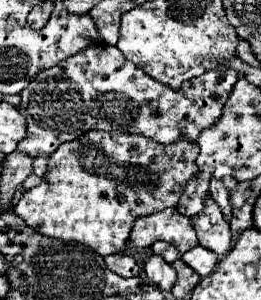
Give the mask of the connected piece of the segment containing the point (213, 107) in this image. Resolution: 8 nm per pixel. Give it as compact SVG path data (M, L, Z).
M88 46L62 60L50 70L42 70L22 92L20 114L26 118L28 132L16 150L30 158L50 156L60 144L78 138L90 130L142 134L158 144L174 144L180 138L196 142L200 132L214 126L224 102L238 80L234 70L210 70L180 90L170 90L126 62L116 46Z

